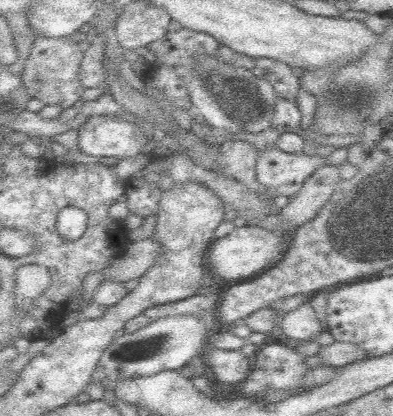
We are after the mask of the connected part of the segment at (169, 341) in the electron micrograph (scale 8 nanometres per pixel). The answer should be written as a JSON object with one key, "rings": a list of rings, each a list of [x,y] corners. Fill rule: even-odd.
{"rings":[[[168,316],[160,318],[149,326],[133,333],[124,333],[114,337],[113,342],[104,350],[97,370],[91,376],[93,382],[112,390],[114,386],[126,378],[151,376],[162,370],[178,370],[187,366],[193,356],[200,356],[205,340],[205,323],[197,316]]]}

